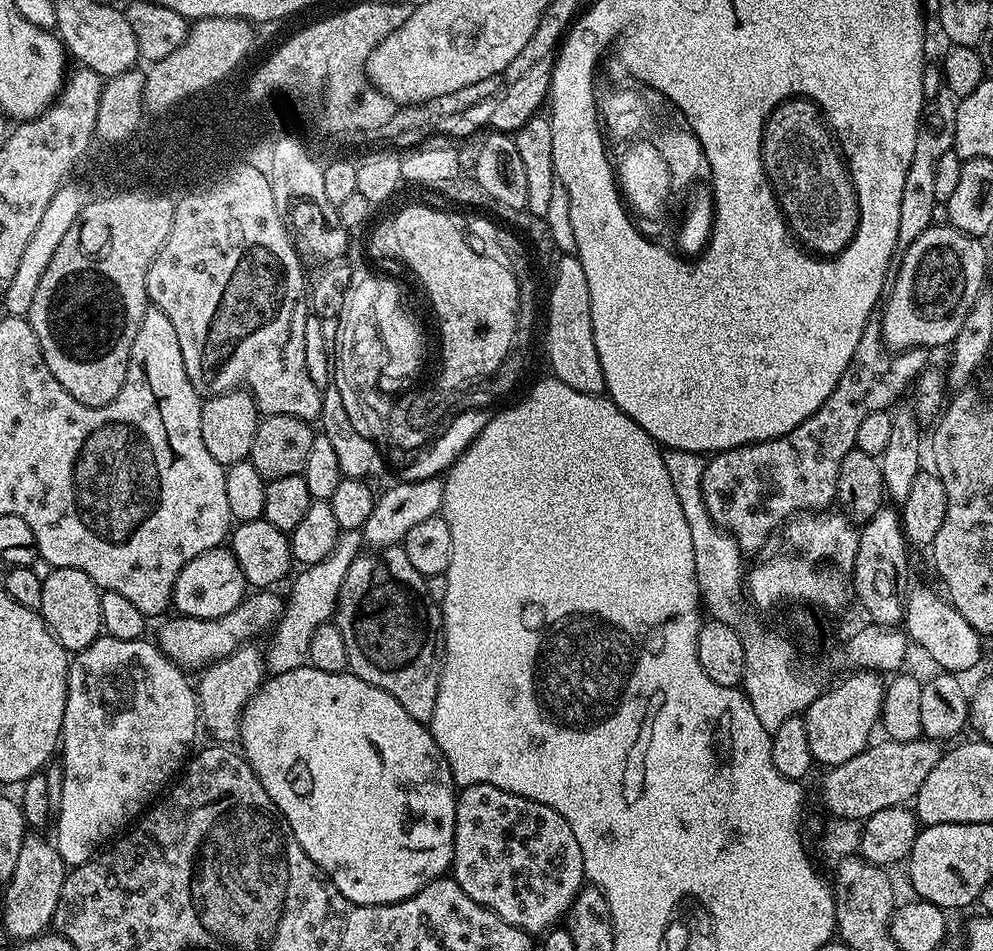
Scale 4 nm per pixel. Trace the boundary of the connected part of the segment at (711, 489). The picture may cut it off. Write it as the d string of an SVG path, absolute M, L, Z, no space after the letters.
M879 319L869 320L862 330L862 338L858 338L858 350L854 350L850 366L846 366L842 378L838 378L838 386L834 386L830 398L826 398L826 402L822 402L822 406L818 406L810 418L794 426L794 430L784 436L717 452L707 461L701 480L702 498L710 518L720 531L735 536L741 553L748 554L758 551L771 538L775 528L783 529L797 514L805 510L827 509L831 505L828 503L837 499L838 470L842 466L842 458L846 458L846 454L856 447L858 425L870 414L889 411L897 403L895 400L907 388L909 391L929 367L928 356L930 352L926 348L905 348L893 354L880 333Z

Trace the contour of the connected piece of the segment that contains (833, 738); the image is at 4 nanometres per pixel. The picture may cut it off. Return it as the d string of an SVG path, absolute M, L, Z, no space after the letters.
M871 670L853 671L853 676L848 676L837 688L821 691L820 697L802 714L804 726L806 728L806 739L810 742L810 754L817 765L835 766L842 762L850 762L858 753L863 752L873 739L872 727L877 727L880 719L880 707L884 697L885 681L881 673Z

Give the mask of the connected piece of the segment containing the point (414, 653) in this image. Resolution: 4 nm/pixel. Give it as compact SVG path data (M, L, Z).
M402 546L377 548L368 555L372 556L361 554L350 562L336 599L334 623L342 634L342 642L346 642L348 668L353 676L362 678L362 682L370 682L370 686L386 690L390 698L398 698L402 710L406 710L410 718L421 722L431 721L442 667L444 617L441 605L431 600L426 577L414 570Z

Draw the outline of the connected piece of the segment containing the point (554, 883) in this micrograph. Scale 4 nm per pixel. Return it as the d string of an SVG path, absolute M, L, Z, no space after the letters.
M472 784L459 789L450 872L474 902L498 914L502 922L510 922L510 926L529 934L543 934L553 927L559 921L556 919L567 913L586 880L578 838L574 838L570 822L566 822L558 810L550 810L550 806L542 806L542 802L498 790L498 786L489 784Z

